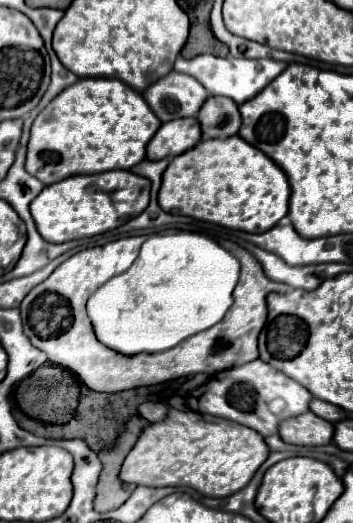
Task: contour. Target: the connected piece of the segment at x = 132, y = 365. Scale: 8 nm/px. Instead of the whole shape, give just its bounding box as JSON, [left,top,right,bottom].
[20,235,290,393]

